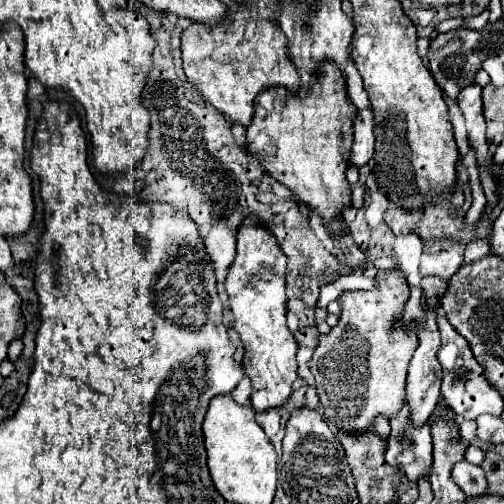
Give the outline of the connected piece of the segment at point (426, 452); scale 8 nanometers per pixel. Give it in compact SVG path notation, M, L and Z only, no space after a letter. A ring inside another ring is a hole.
M409 408L391 418L391 436L387 442L385 462L389 466L401 470L405 468L405 476L411 482L419 482L429 478L429 470L433 464L433 440L431 440L431 426L425 424L423 428L413 428L409 424Z

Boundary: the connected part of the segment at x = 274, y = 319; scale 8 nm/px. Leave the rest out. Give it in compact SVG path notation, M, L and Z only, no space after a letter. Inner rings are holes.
M253 216L245 218L237 232L237 256L227 272L225 290L235 316L233 328L241 336L245 356L243 364L253 384L251 404L257 412L281 408L291 396L291 384L297 378L297 342L287 330L287 296L285 296L287 256L275 238L257 224Z

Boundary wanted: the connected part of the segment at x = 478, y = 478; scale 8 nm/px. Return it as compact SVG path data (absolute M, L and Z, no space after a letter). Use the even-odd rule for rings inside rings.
M467 460L457 462L453 466L453 480L455 484L469 496L469 498L481 498L487 494L487 478L481 466L473 466Z

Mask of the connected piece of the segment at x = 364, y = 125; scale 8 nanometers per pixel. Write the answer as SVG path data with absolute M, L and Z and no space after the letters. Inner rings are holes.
M363 108L357 112L357 120L353 126L353 146L351 146L351 164L363 166L373 156L375 146L375 118L371 108Z

